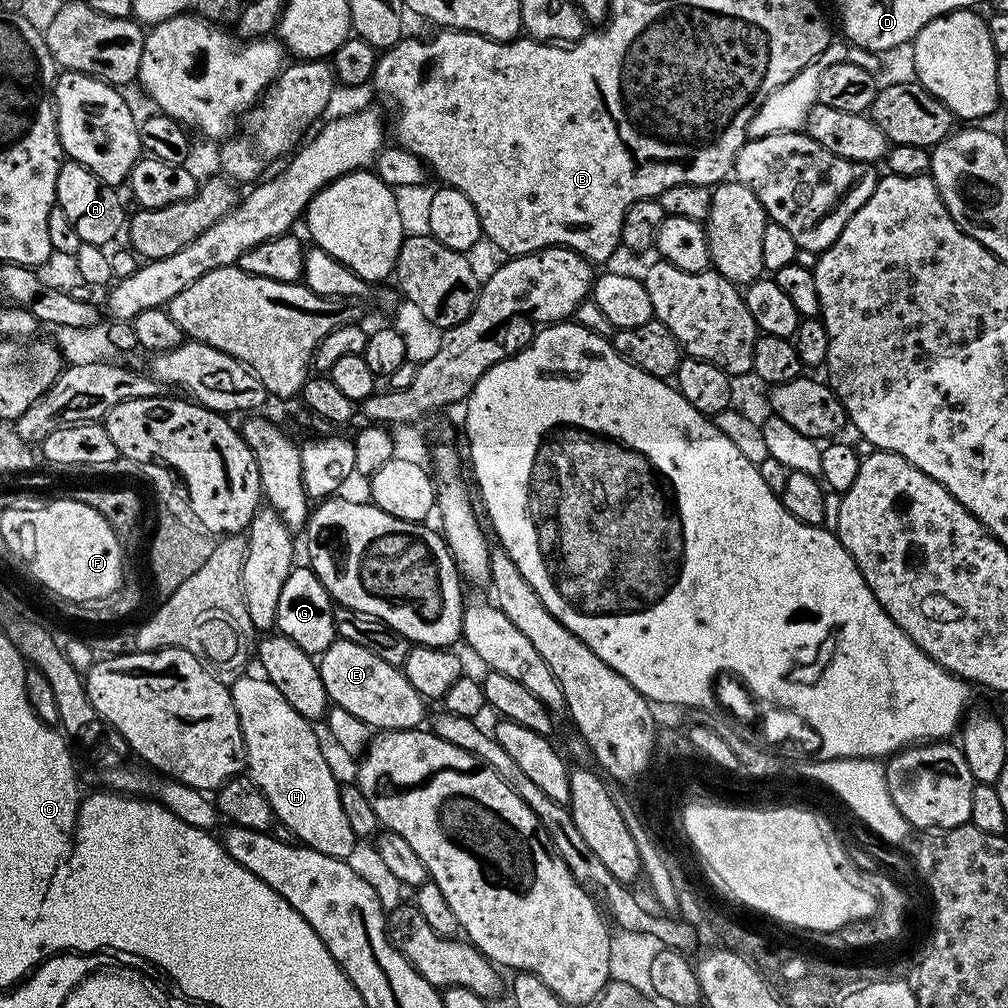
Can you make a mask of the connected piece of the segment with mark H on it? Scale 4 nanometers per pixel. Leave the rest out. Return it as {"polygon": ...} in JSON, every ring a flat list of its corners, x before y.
{"polygon":[[241,675,239,678,236,679,240,679,241,680,236,680,236,681,231,681,230,684,230,691,232,694,232,701,234,702,234,710,236,711,236,713,238,714,238,722,240,723,240,729,242,730,242,738,244,739,244,762,246,765,246,772,247,775,252,777,252,780,254,781,254,783,256,783,256,785,258,787,260,787,260,789,262,790,262,794,266,794,266,798,268,799,268,801,270,802,270,806,272,807,272,814,273,817,275,817,275,819,277,821,280,820,282,823,285,824,286,827,289,828,290,831,293,832,295,837,295,839,297,841,299,841,299,843,301,845,307,846,309,848,313,848,314,850,318,850,319,852,321,852,322,854,326,854,327,856,333,856,334,858,338,858,339,860,343,860,345,858,351,857,351,852,355,850,356,848,356,844,358,844,358,838,357,836,354,834,354,830,350,830,350,822,346,822,346,814,345,812,342,811,342,802,340,801,340,784,338,783,338,779,336,780,336,776,334,773,332,773,332,768,330,765,328,765,328,760,326,757,324,757,324,752,322,749,320,749,320,740,318,737,316,737,316,732,313,727,313,725,310,723,309,720,307,720,306,718,302,718,302,714,298,714,298,710,294,710,294,706,290,706,290,702,286,702,286,698,282,698,282,694,278,694,278,690,276,689,276,687,274,685,272,685,272,683,266,679,261,678,259,675,256,676,244,676]]}

